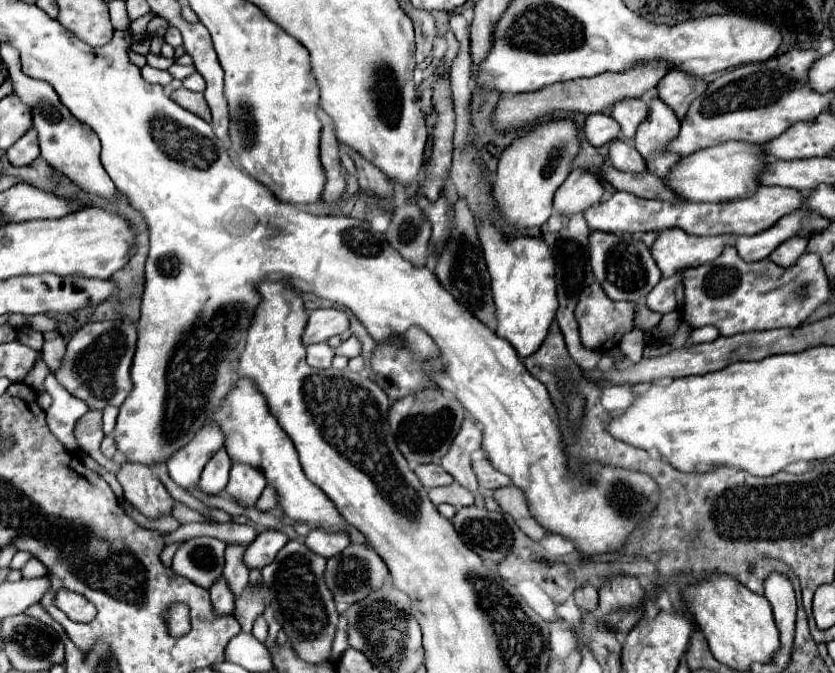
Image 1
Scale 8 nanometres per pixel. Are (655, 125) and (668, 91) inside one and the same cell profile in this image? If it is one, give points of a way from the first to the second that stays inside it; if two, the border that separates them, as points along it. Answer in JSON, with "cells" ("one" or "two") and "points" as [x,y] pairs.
{"cells":"two","points":[[655,93],[657,93],[658,96],[666,103],[666,106],[671,107],[671,109],[675,112],[675,115],[677,115],[677,117],[681,120]]}

